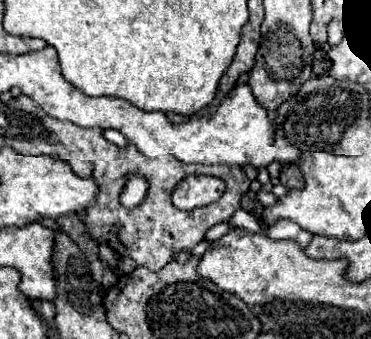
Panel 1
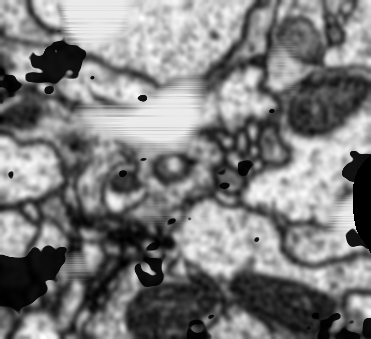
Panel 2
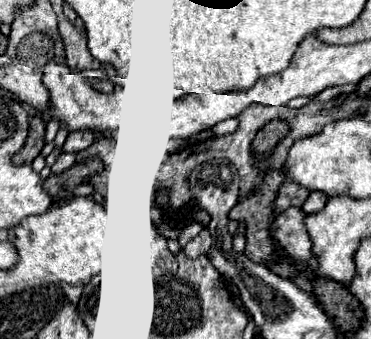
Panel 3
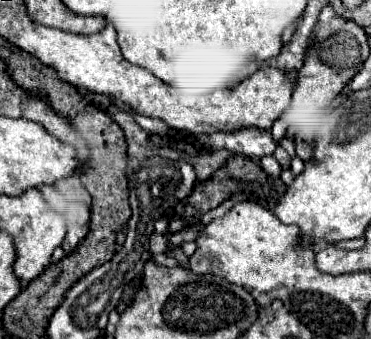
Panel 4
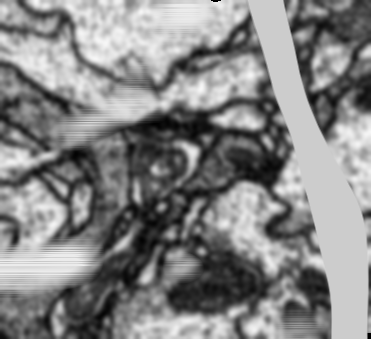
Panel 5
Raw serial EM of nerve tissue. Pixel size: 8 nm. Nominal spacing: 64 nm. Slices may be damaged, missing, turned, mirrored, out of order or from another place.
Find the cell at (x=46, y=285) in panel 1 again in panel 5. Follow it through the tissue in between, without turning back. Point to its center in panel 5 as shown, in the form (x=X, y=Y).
(x=41, y=215)

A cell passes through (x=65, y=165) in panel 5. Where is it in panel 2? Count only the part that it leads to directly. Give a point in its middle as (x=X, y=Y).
(x=53, y=207)

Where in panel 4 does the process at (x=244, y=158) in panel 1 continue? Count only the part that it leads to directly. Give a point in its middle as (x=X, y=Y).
(x=96, y=62)

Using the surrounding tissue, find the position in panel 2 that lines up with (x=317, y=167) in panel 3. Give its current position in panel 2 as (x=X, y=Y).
(x=22, y=175)

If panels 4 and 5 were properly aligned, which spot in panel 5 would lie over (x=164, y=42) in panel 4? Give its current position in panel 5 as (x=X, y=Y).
(x=113, y=43)

